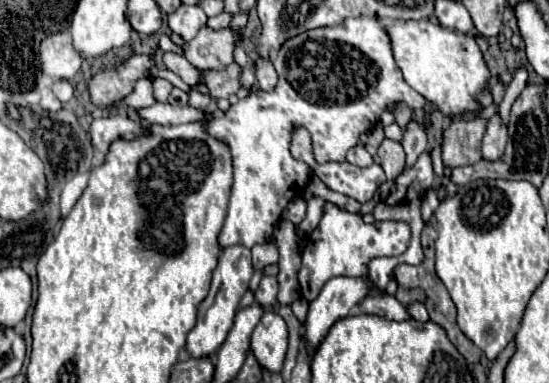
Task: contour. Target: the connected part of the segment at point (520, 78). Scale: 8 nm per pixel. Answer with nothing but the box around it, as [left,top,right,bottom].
[499,67,527,125]

